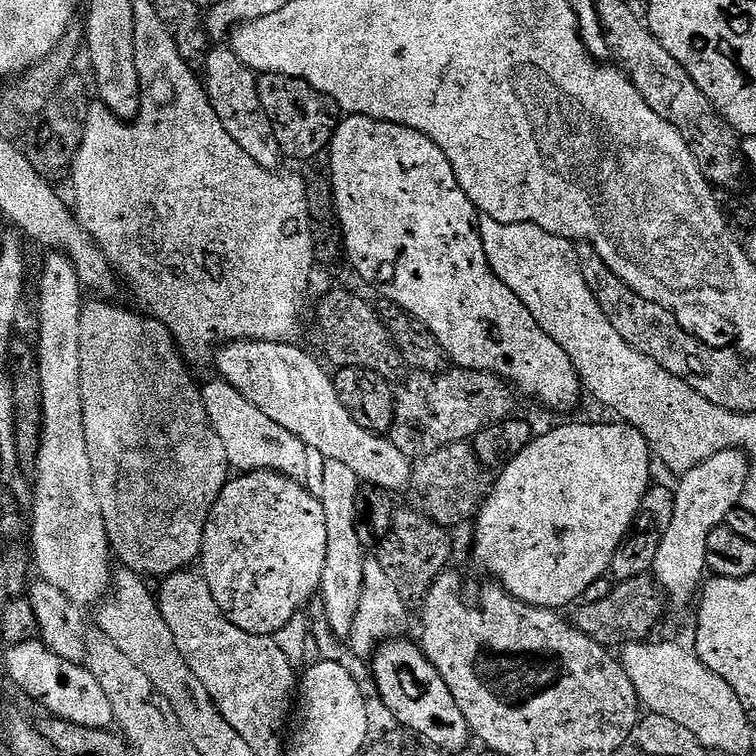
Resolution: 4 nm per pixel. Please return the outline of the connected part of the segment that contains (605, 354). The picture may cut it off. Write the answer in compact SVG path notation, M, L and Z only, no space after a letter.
M481 215L479 217L479 222L480 222L480 237L482 238L482 246L486 250L488 267L492 269L493 274L495 274L495 276L497 276L499 280L503 282L503 284L505 284L506 286L510 286L510 290L514 290L514 294L524 303L524 305L526 306L526 310L530 310L530 314L534 314L534 320L538 322L538 326L542 330L546 330L546 334L550 338L554 338L554 342L558 342L558 346L562 346L562 350L566 350L566 354L570 358L570 362L574 366L574 370L580 376L580 382L583 391L587 393L587 395L589 392L589 394L592 395L593 398L596 399L598 403L605 404L605 406L608 407L609 410L612 411L614 415L616 415L613 417L619 418L621 421L623 421L623 423L629 424L630 427L638 429L641 432L641 434L643 434L648 440L648 446L653 457L655 457L655 459L659 461L659 463L661 460L661 462L664 463L665 466L669 468L670 471L676 472L675 474L683 474L685 472L689 472L690 470L694 470L696 466L706 462L710 458L714 458L714 456L718 454L716 450L716 420L728 420L728 416L724 416L724 408L722 406L714 406L714 402L710 402L706 398L702 398L702 394L698 394L697 392L695 392L695 390L693 390L691 386L689 386L689 384L685 382L685 380L680 380L677 378L677 376L671 376L669 372L667 372L666 370L662 370L662 366L658 366L658 362L654 362L654 358L650 358L646 354L642 354L638 350L634 350L634 346L630 346L630 342L626 342L626 338L622 338L622 334L618 334L618 330L614 330L614 326L610 322L610 318L606 318L606 314L602 310L602 306L598 306L598 302L594 301L592 296L589 295L588 289L584 288L584 281L583 279L580 279L580 258L578 255L578 248L577 245L573 243L573 241L567 240L566 238L562 238L561 236L555 236L554 234L550 234L546 230L542 230L541 228L539 228L538 226L534 226L533 224L503 224L502 222L498 222L494 218L490 218L489 216L486 215Z

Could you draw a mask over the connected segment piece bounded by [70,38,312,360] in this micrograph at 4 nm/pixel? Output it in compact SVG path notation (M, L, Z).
M163 38L164 40L156 40L153 44L141 43L136 50L136 77L140 79L140 110L138 115L131 122L121 122L117 117L113 116L112 111L105 108L103 104L96 102L93 103L92 108L87 109L86 115L84 117L84 132L80 136L80 146L76 149L75 156L72 157L72 163L70 165L70 173L72 172L72 196L76 199L76 204L74 203L74 215L80 222L81 228L88 233L89 237L99 247L102 249L103 255L107 257L109 261L116 268L123 266L127 269L128 273L132 275L132 284L135 284L136 292L140 295L140 300L143 300L144 305L147 308L152 309L152 312L163 320L166 320L168 324L172 325L172 330L178 334L180 340L184 340L182 344L184 347L181 349L181 355L190 360L190 358L200 358L208 353L208 355L213 351L214 345L219 342L227 342L230 340L256 340L256 341L278 341L280 343L289 343L293 337L292 335L296 332L296 327L302 323L302 309L299 303L300 292L304 290L306 286L306 276L308 276L308 270L310 270L310 258L312 258L312 246L310 246L310 236L306 232L306 206L304 206L304 189L300 186L299 180L291 179L273 179L273 176L266 176L264 172L261 172L260 165L254 162L254 159L250 158L250 155L244 153L236 144L232 141L230 134L226 132L219 120L217 120L215 113L209 107L203 99L199 100L196 95L201 95L202 88L198 83L196 85L196 80L192 77L192 72L189 65L182 59L180 52L176 48L176 43L171 40L171 38Z

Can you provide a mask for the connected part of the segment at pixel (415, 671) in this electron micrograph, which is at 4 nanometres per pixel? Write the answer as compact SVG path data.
M393 638L377 647L371 657L372 676L376 679L376 688L380 691L380 700L388 707L388 712L404 728L417 732L429 745L439 749L452 750L456 743L464 744L470 740L470 729L462 710L458 710L458 702L454 702L454 694L442 682L438 670L424 654L419 643L411 644L405 638Z

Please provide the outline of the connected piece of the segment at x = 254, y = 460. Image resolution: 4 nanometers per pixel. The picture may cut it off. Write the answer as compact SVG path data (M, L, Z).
M213 378L208 385L203 385L202 399L204 413L212 423L212 429L218 434L226 450L226 458L233 469L245 472L281 472L291 480L303 481L308 472L309 448L301 440L295 439L290 430L282 430L278 422L270 422L258 406L254 406L234 386L219 378Z

